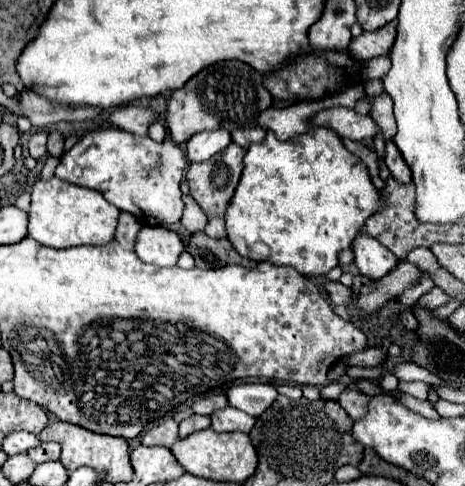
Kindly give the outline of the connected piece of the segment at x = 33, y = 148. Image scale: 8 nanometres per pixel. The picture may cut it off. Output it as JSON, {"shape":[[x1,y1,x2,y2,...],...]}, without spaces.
{"shape":[[37,131,37,133,33,133,29,141,30,156,35,157,35,159,43,157,43,155,47,153,45,147,47,147,47,133,45,133,45,131]]}

